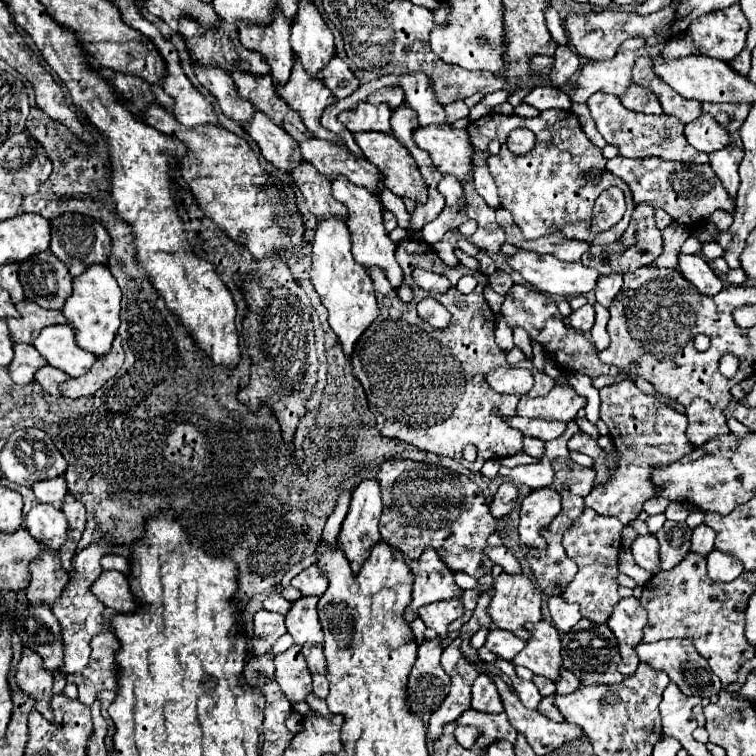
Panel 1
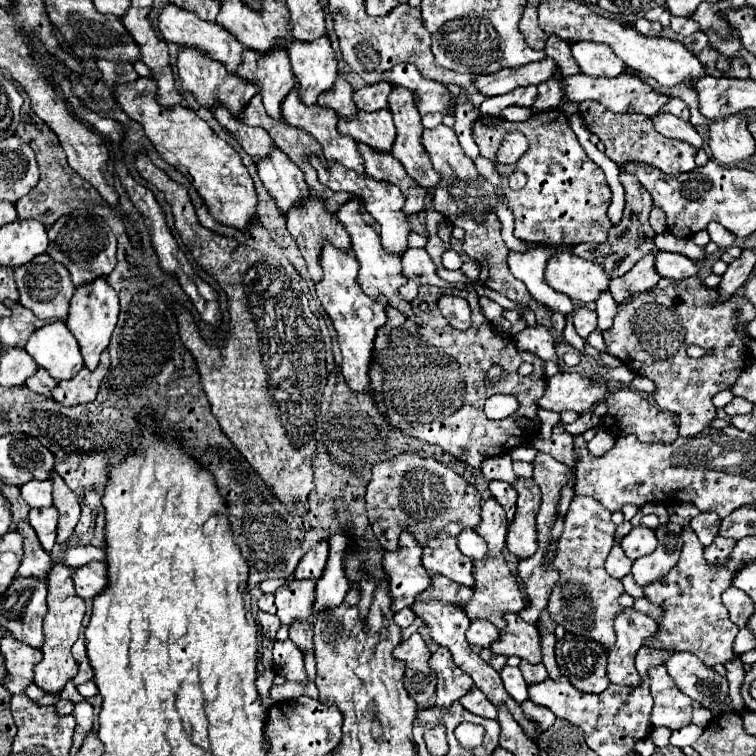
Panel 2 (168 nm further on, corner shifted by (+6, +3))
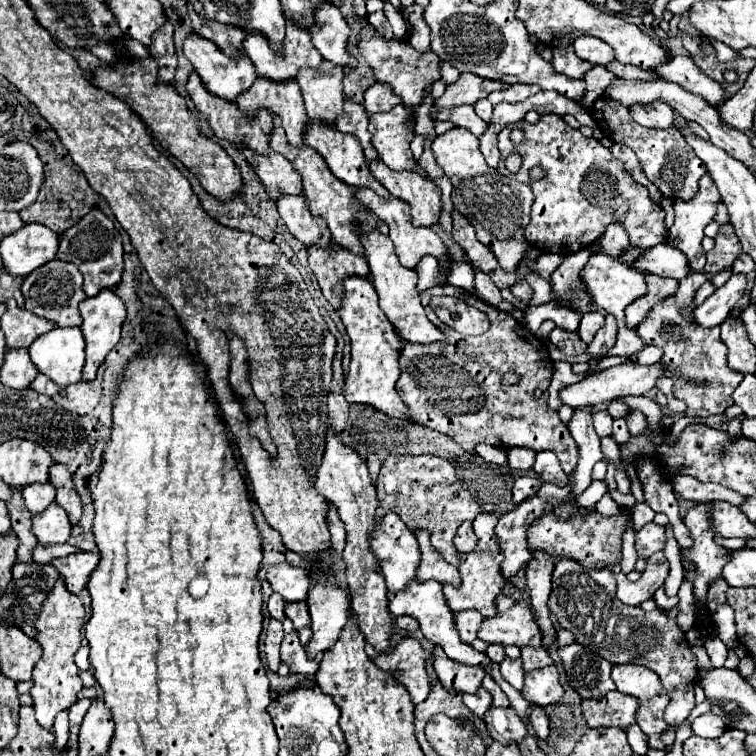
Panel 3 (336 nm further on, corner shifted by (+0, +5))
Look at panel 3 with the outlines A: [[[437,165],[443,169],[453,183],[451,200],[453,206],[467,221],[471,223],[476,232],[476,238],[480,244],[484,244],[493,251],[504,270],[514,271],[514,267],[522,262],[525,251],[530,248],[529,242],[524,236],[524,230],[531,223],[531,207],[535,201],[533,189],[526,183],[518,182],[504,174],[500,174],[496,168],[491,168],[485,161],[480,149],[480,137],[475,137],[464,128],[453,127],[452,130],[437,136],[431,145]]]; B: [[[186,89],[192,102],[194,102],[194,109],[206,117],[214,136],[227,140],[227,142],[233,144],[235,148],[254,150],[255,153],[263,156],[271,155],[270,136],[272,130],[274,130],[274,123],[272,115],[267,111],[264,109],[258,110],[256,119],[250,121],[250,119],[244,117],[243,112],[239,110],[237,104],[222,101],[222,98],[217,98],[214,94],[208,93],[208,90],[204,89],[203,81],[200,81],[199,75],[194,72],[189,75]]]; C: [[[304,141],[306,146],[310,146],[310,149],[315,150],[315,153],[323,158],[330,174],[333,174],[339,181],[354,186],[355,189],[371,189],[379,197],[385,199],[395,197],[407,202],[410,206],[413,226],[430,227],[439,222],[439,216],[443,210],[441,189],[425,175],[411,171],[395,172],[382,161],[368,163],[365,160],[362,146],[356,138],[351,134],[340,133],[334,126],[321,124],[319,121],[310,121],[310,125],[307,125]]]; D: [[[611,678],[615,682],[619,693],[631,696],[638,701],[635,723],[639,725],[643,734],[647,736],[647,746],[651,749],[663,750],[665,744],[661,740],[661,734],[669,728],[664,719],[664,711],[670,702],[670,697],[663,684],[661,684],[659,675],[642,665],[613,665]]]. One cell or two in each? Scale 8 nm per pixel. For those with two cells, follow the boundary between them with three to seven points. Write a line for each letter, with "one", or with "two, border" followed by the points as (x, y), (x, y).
A: one
B: one
C: two, border (368, 163), (370, 173), (391, 196)
D: one

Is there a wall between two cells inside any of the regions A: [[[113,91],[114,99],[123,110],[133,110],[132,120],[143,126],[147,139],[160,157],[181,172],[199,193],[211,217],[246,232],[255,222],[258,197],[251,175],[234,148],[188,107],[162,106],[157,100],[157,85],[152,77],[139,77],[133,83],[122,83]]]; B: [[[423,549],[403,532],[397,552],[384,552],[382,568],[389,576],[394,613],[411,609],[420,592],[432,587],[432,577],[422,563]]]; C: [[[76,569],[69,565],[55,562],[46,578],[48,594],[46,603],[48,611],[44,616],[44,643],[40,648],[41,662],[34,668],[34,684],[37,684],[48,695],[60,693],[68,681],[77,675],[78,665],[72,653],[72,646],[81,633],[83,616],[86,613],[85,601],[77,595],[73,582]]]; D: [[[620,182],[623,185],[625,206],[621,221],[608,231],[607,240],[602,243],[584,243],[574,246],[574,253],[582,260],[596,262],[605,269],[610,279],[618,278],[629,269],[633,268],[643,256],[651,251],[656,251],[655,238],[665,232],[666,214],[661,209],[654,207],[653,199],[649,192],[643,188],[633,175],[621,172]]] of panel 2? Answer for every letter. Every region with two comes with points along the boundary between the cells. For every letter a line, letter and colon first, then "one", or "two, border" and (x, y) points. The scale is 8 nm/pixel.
A: one
B: one
C: one
D: two, border (654, 207), (649, 212), (649, 222), (656, 234)

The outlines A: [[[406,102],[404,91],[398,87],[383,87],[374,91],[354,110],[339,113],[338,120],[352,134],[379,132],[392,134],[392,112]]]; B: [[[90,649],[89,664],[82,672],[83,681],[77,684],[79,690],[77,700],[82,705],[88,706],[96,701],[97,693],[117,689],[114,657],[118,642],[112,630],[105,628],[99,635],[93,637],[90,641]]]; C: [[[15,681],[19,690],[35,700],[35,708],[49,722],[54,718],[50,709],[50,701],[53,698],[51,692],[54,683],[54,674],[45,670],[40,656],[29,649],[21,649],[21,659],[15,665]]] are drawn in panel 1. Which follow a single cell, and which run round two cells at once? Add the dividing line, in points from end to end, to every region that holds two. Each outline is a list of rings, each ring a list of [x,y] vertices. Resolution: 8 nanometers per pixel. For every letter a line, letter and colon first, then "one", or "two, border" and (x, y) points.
A: two, border (365, 100), (375, 104), (384, 102), (392, 110)
B: one
C: one

